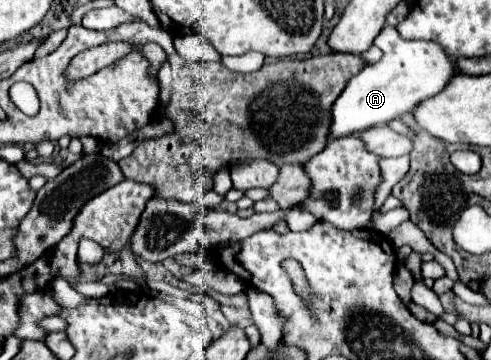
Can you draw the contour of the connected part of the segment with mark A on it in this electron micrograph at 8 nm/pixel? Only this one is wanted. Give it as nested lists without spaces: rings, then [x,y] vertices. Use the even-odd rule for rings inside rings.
[[[385,26],[375,38],[375,46],[383,50],[379,62],[365,66],[355,78],[347,82],[347,88],[333,104],[333,138],[349,136],[377,124],[387,124],[401,114],[413,112],[423,100],[439,94],[449,80],[459,74],[455,60],[437,42],[427,40],[403,40],[393,26]]]

